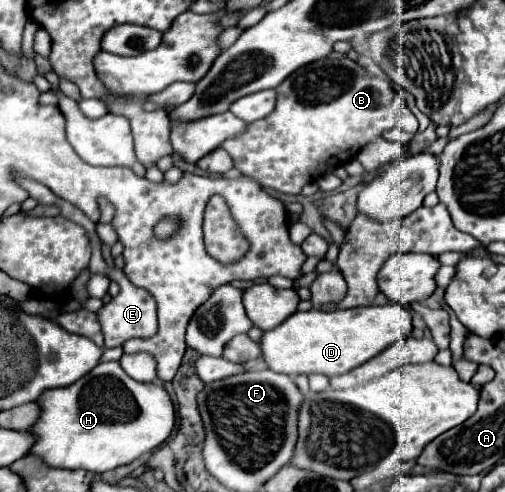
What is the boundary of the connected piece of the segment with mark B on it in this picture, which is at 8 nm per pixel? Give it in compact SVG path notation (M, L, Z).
M346 57L346 59L320 59L320 61L314 61L314 63L310 63L310 65L304 65L304 67L300 67L298 71L294 71L286 81L282 81L282 85L276 87L276 93L278 93L278 101L276 101L274 111L272 111L268 117L250 123L250 125L246 127L246 133L242 133L242 137L234 137L234 139L230 139L230 141L224 141L224 145L222 145L222 147L230 153L234 167L236 167L242 175L254 177L264 189L270 187L270 189L276 189L276 191L280 191L280 193L298 195L306 183L310 183L310 181L314 181L314 179L318 177L318 175L314 175L316 171L320 171L324 165L344 165L344 163L348 163L350 159L354 159L354 157L358 155L358 151L360 151L366 143L370 143L374 137L382 135L382 131L400 127L400 129L404 129L404 131L408 131L408 133L416 133L416 129L418 129L416 117L414 117L412 111L406 107L406 101L404 101L404 99L398 101L400 95L394 91L394 87L392 87L388 81L384 81L384 79L378 79L378 77L368 75L356 61L352 61L352 59L348 59L348 57Z

